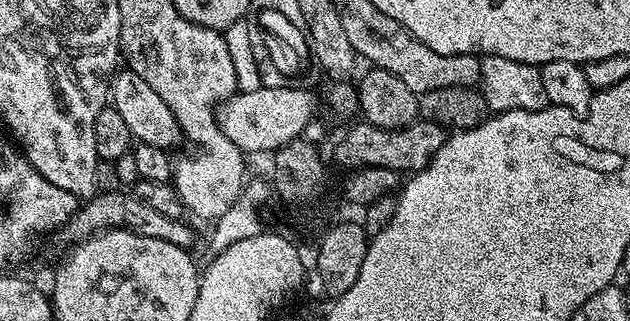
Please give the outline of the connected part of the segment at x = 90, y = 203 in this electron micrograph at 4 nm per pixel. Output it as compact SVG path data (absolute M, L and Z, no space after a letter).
M122 190L120 192L98 192L96 196L88 197L78 207L76 216L69 221L67 233L73 239L73 242L87 240L99 232L112 230L115 228L124 228L131 232L139 232L147 238L159 238L163 242L171 242L175 246L188 249L189 243L193 240L193 232L185 225L184 219L163 218L147 202L143 202L132 191Z

